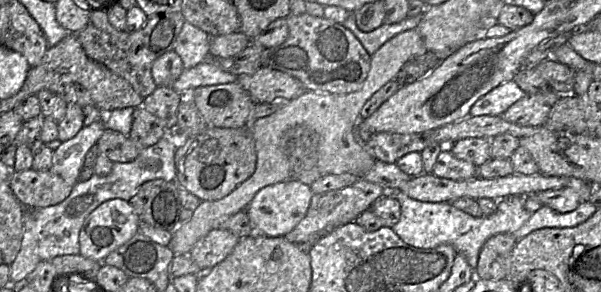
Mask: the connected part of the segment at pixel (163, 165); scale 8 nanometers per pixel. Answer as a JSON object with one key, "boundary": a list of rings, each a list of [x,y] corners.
{"boundary":[[[169,133],[161,138],[156,144],[142,150],[138,157],[131,162],[114,162],[111,173],[106,176],[93,174],[86,181],[77,181],[72,188],[70,195],[62,202],[39,209],[31,209],[37,223],[38,255],[41,261],[51,261],[56,256],[80,254],[79,234],[82,225],[87,217],[103,202],[110,199],[123,199],[129,201],[140,188],[150,180],[163,179],[176,181],[175,152],[178,141],[170,137]]]}

